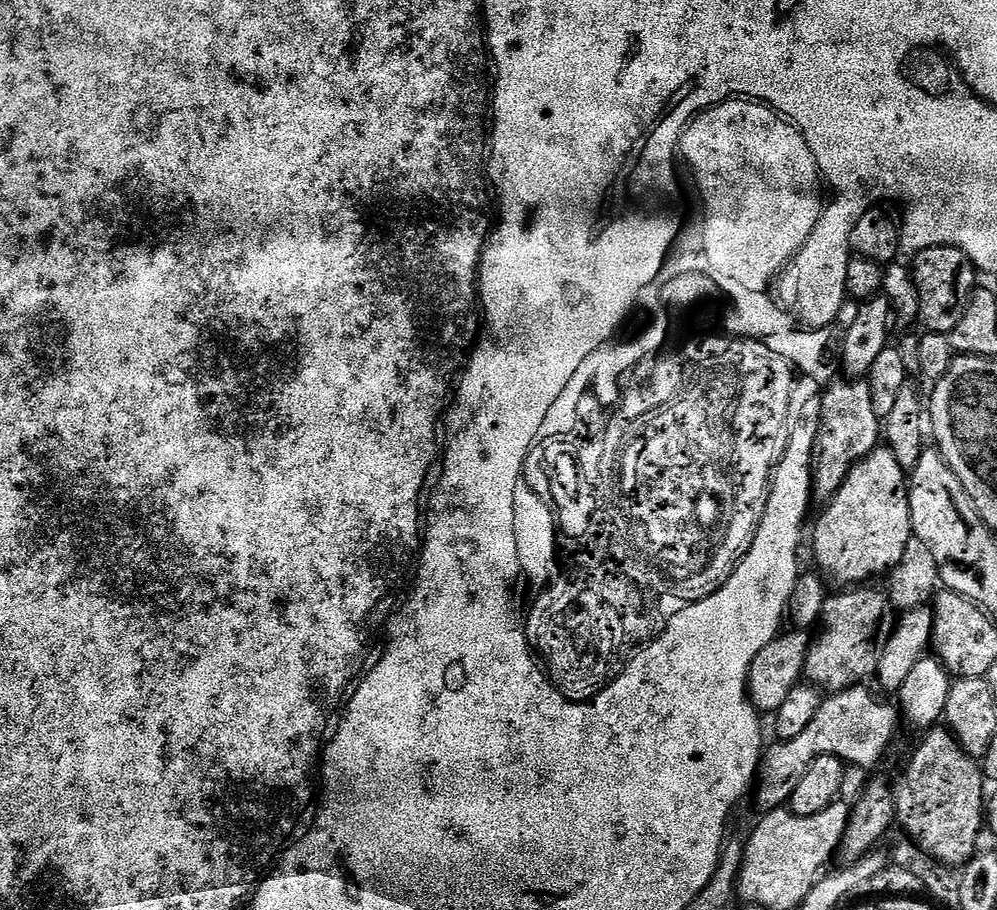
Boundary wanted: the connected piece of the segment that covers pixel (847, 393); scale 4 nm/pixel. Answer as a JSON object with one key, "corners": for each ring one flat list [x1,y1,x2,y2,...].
{"corners":[[837,378,823,392,820,424,815,425,816,437,812,443,812,491,817,501,827,502,846,482,852,467,881,443,882,417,874,414,867,379]]}

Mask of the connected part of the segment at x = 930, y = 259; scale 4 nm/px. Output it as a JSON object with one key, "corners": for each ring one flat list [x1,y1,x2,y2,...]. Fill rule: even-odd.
{"corners":[[934,246,917,253,910,271,917,286,920,299,920,317,923,327,929,332,950,334,962,322,966,301,974,291,977,273,971,264,966,262,962,250,950,246]]}

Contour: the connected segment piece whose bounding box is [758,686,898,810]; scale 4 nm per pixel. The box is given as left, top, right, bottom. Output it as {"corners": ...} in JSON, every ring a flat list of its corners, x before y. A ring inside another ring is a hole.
{"corners":[[868,686,844,688,841,692,831,693,827,698,821,699,820,708,814,714,810,724,802,731,802,734,789,740,777,739,769,748,767,745,758,769,761,809,771,810,785,807,791,801,794,786,798,786,802,774,806,774,808,767,823,756,837,756,839,760,844,761,845,765,857,764,860,768,872,768,879,762,880,740,892,740,896,736,898,708,895,703,887,704,886,701,879,700,870,689,864,687]]}

